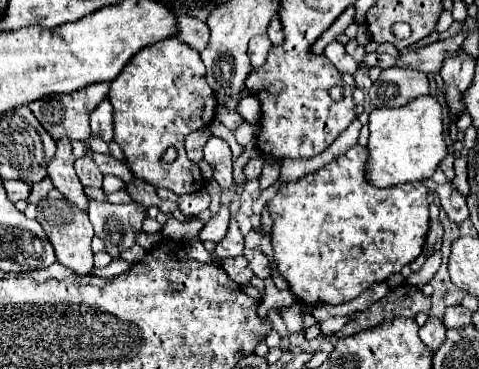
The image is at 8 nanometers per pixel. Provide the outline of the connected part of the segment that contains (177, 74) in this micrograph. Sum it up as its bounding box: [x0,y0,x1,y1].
[109,35,217,195]

